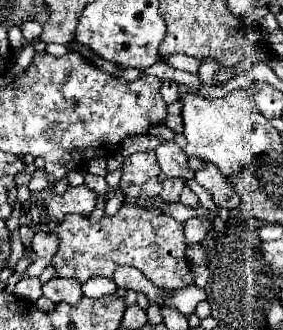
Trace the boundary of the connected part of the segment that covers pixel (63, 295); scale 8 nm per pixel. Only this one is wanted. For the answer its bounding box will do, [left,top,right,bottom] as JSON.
[43,278,83,306]

